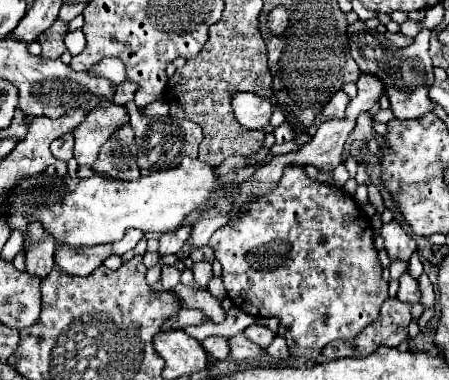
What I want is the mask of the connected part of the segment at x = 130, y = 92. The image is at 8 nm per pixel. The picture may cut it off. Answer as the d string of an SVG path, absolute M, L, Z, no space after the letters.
M124 81L124 83L120 83L120 85L116 87L116 93L114 93L112 101L114 101L116 105L126 105L128 101L134 99L136 91L138 91L138 85L136 85L136 83L132 83L132 81Z

